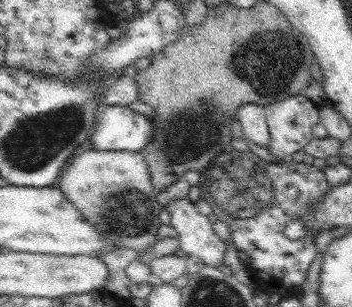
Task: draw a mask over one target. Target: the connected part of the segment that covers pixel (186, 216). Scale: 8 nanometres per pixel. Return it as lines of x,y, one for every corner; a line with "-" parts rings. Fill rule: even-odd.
189,198
173,199
165,207
170,213
170,225
178,233
177,238
180,241
180,248
188,256
195,255
195,257
199,257
207,267
219,269
224,264
223,255
225,255
226,245
211,228
213,218
199,213

